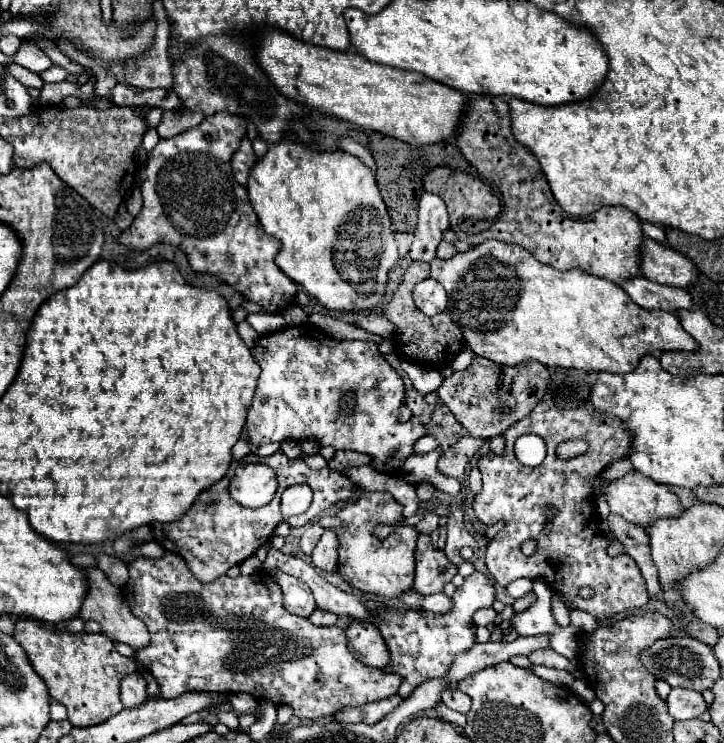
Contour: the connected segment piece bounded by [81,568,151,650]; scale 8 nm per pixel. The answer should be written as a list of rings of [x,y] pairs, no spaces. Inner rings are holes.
[[[89,568],[89,570],[85,570],[85,572],[87,572],[87,580],[89,580],[89,594],[87,594],[85,602],[83,602],[81,618],[83,618],[83,620],[87,620],[87,618],[97,620],[97,622],[101,624],[101,632],[103,632],[109,640],[113,640],[113,642],[129,644],[129,646],[135,648],[135,650],[141,650],[141,648],[149,646],[149,642],[151,642],[149,630],[147,630],[147,626],[145,626],[139,618],[135,618],[135,616],[131,614],[131,610],[129,610],[129,606],[127,606],[127,600],[123,598],[121,590],[119,590],[117,586],[113,586],[99,568]]]

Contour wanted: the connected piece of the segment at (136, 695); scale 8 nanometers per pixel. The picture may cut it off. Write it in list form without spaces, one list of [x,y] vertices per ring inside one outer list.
[[[133,672],[121,682],[121,702],[125,708],[135,708],[147,702],[147,682],[141,672]]]

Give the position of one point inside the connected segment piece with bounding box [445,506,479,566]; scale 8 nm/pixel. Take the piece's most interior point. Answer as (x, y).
(457, 536)

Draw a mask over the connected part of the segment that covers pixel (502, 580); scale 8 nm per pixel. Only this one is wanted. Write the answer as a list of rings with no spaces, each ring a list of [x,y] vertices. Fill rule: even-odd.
[[[541,400],[527,418],[507,428],[503,432],[503,438],[505,438],[505,452],[503,454],[487,452],[477,464],[477,468],[483,474],[483,490],[481,494],[475,496],[473,502],[473,510],[483,524],[493,526],[497,518],[503,520],[505,526],[509,528],[497,532],[497,536],[489,542],[487,568],[491,576],[501,586],[507,586],[517,578],[529,578],[529,580],[541,578],[551,586],[553,592],[563,596],[569,610],[589,612],[599,622],[609,620],[625,610],[645,606],[649,596],[645,590],[643,576],[633,558],[611,558],[607,554],[609,538],[601,534],[597,504],[591,496],[591,482],[595,480],[595,476],[601,470],[605,470],[605,466],[621,458],[627,458],[633,452],[631,432],[627,430],[627,426],[619,422],[617,416],[595,412],[595,406],[591,402],[585,402],[579,408],[559,408],[553,400]],[[521,434],[537,434],[545,440],[547,456],[543,464],[531,468],[517,460],[513,444]],[[571,438],[587,440],[589,450],[579,458],[567,462],[559,460],[555,456],[557,444]],[[547,504],[559,510],[559,514],[551,520],[551,528],[561,526],[561,530],[543,532],[547,524],[543,510]],[[527,538],[539,540],[539,548],[533,556],[525,556],[521,552],[521,544]],[[583,586],[589,586],[595,592],[595,596],[583,600],[579,596],[579,588]]]

